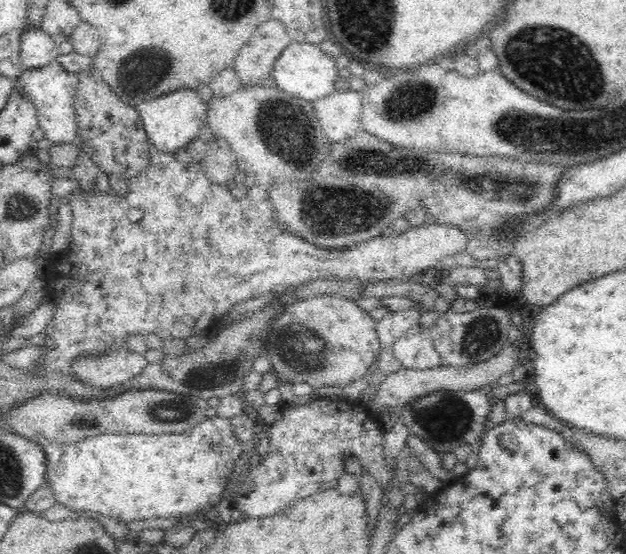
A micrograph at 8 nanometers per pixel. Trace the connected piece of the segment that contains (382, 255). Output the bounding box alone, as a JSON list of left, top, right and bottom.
[26,147,468,378]

